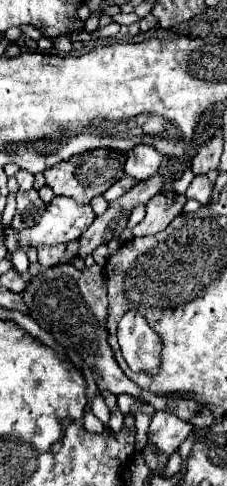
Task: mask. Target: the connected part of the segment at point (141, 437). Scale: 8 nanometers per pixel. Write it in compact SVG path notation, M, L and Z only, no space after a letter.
M141 411L135 413L135 427L137 427L137 449L141 451L145 445L145 435L147 435L147 427L149 427L149 419L151 415L145 415Z

